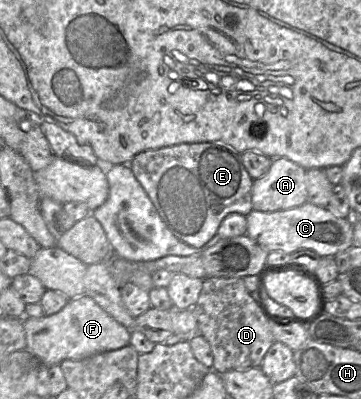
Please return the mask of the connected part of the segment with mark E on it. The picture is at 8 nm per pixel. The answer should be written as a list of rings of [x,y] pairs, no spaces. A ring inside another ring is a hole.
[[[220,142],[182,143],[135,155],[128,164],[154,204],[167,228],[181,241],[201,247],[216,233],[223,219],[231,213],[247,216],[252,210],[253,179],[245,169],[241,153]]]

